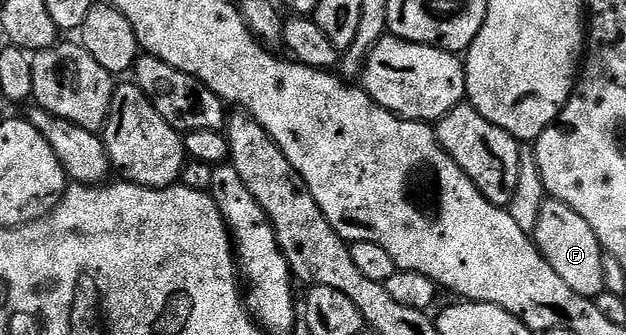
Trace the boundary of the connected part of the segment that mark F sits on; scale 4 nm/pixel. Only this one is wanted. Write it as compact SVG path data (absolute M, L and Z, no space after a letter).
M558 201L546 202L541 208L541 216L537 222L535 242L551 269L555 269L555 273L559 273L559 277L563 277L563 281L567 281L569 288L582 300L593 301L606 290L607 256L591 225L587 225L587 221L583 221L583 217L575 213L575 209Z

